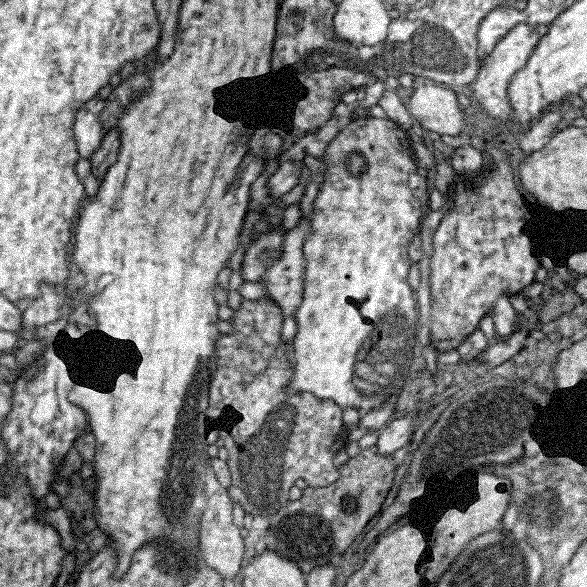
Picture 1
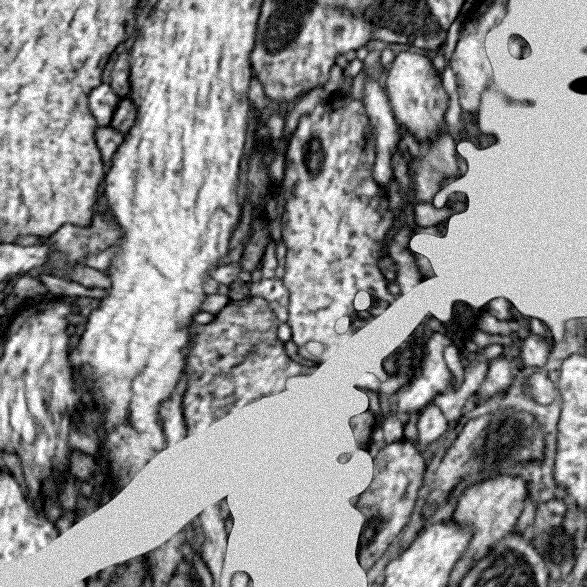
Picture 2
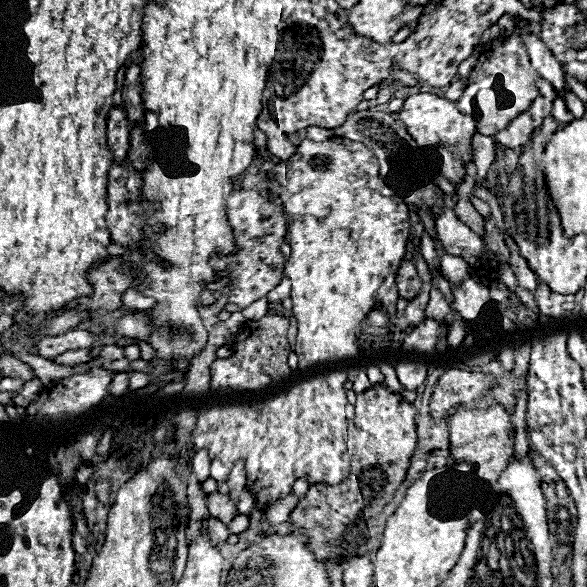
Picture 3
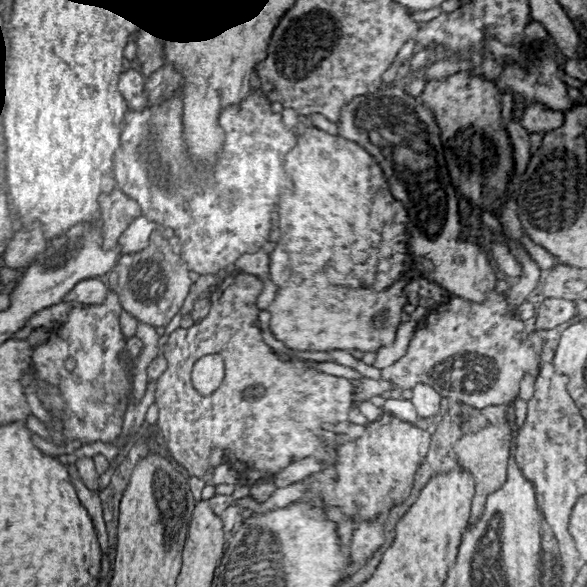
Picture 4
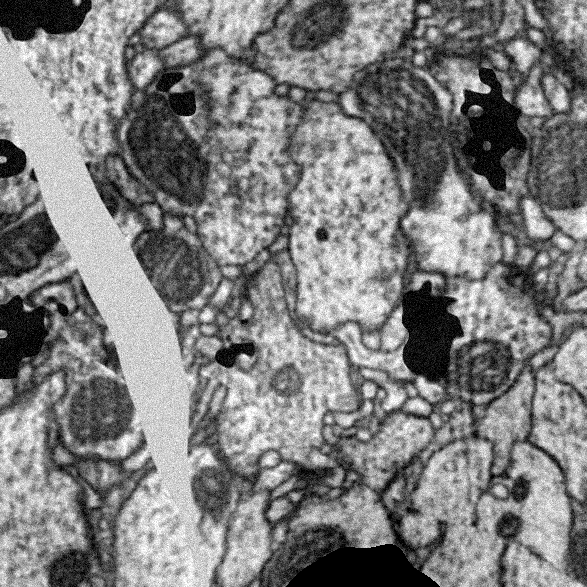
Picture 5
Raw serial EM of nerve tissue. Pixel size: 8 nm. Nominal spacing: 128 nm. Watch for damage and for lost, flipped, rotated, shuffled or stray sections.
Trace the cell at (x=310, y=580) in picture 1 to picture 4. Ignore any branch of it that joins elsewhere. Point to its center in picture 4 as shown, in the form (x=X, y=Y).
(x=369, y=536)

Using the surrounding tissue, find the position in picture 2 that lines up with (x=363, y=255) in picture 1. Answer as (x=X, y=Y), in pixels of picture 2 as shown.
(x=325, y=269)

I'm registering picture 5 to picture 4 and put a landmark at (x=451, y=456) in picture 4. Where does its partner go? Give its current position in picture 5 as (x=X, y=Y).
(x=455, y=443)

